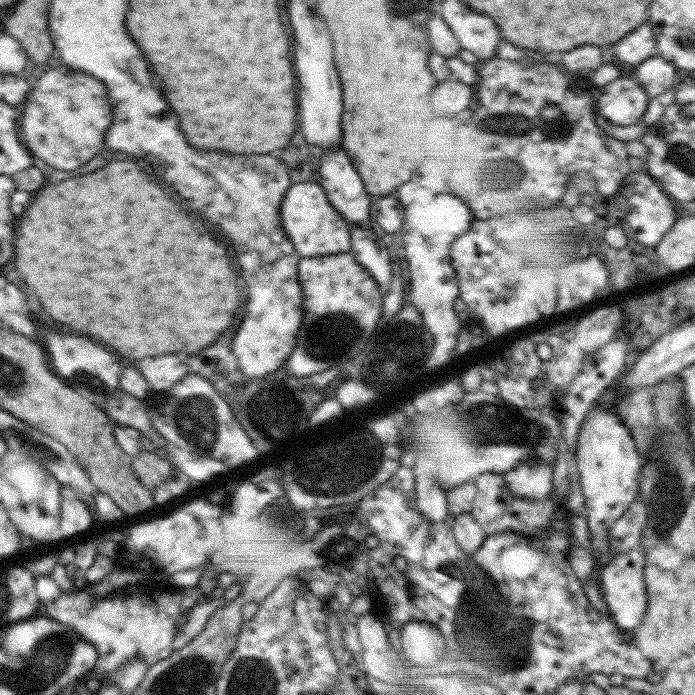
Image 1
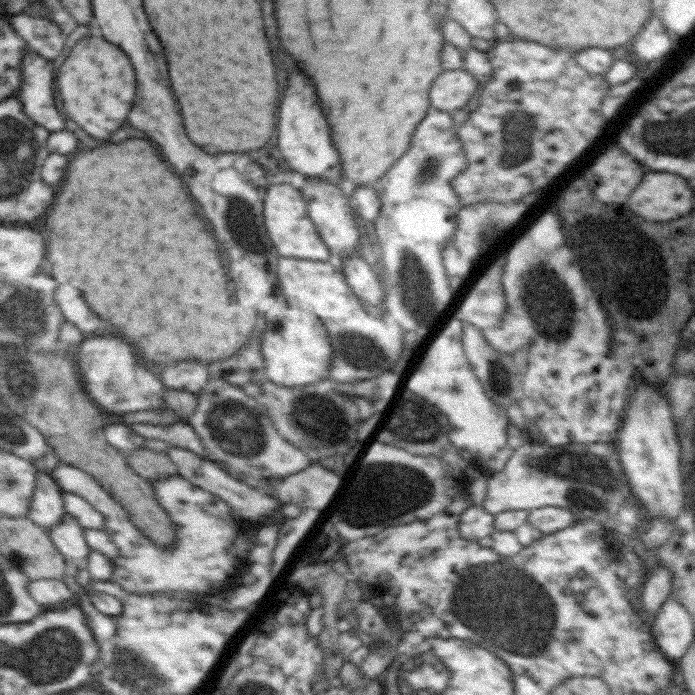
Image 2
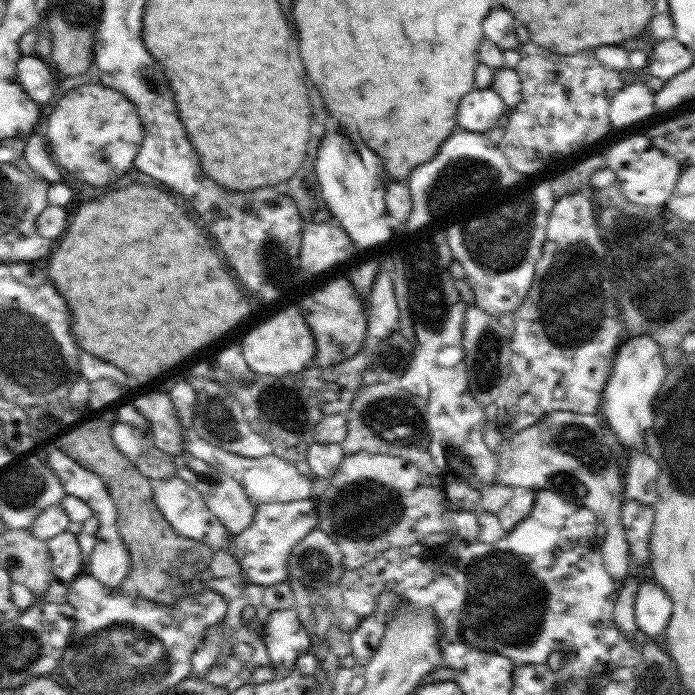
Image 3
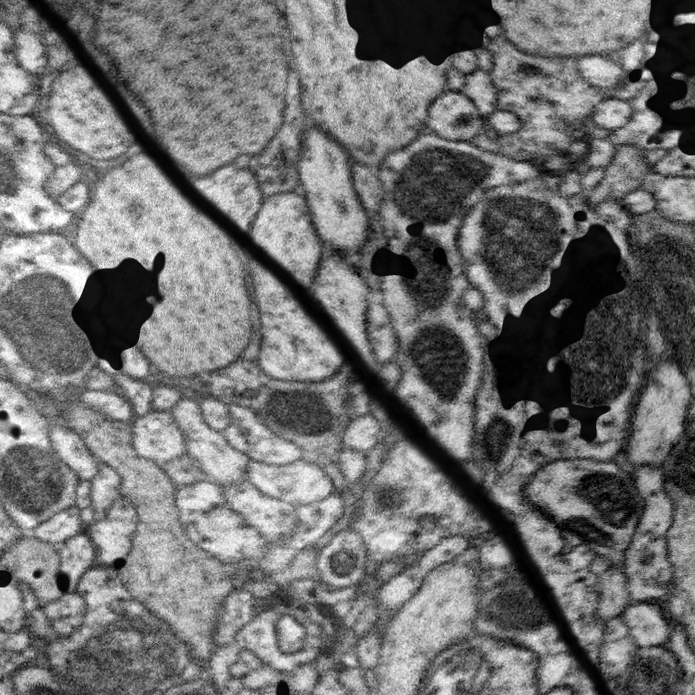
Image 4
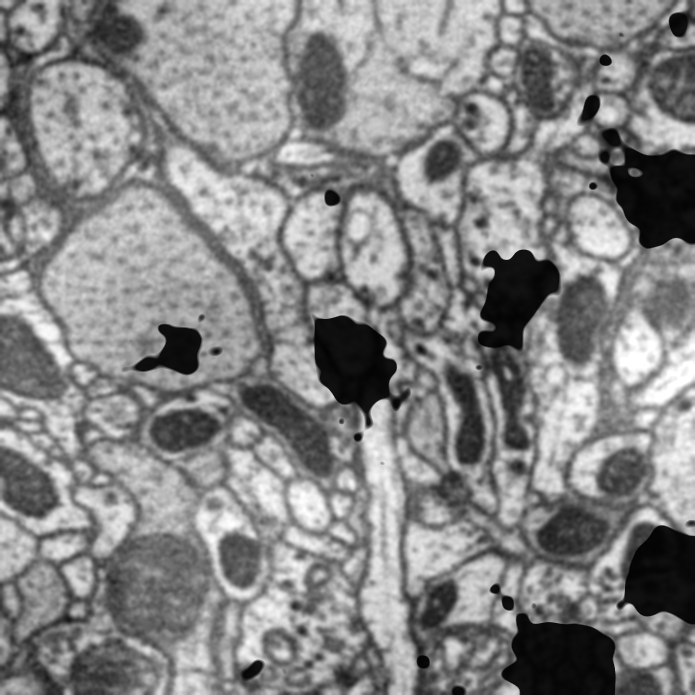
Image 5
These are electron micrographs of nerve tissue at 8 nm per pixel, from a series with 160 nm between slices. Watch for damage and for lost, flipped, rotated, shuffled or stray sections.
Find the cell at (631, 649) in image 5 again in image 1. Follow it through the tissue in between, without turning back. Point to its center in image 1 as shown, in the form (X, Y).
(623, 579)

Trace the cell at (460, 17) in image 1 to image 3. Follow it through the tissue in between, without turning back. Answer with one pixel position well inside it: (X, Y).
(499, 27)

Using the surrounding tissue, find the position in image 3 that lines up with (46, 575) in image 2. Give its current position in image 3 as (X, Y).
(31, 571)

